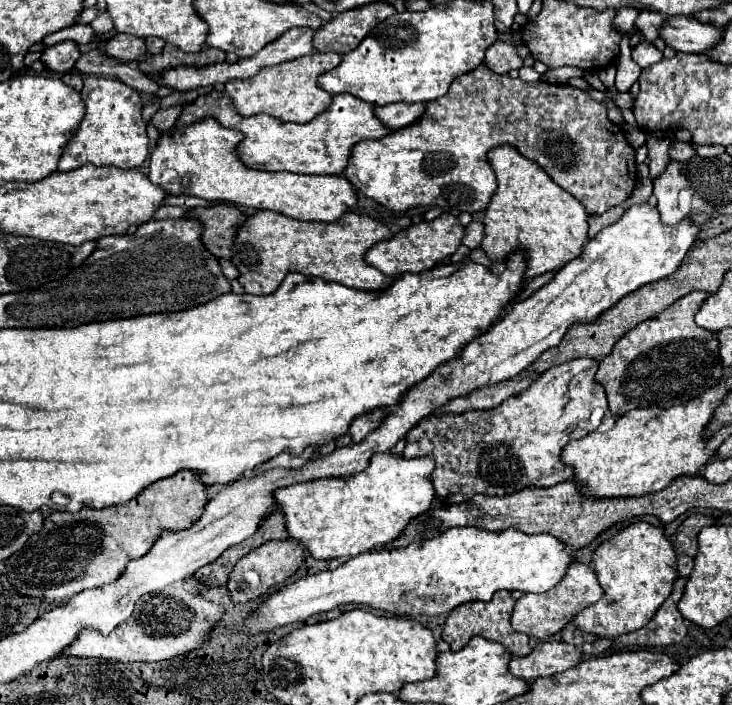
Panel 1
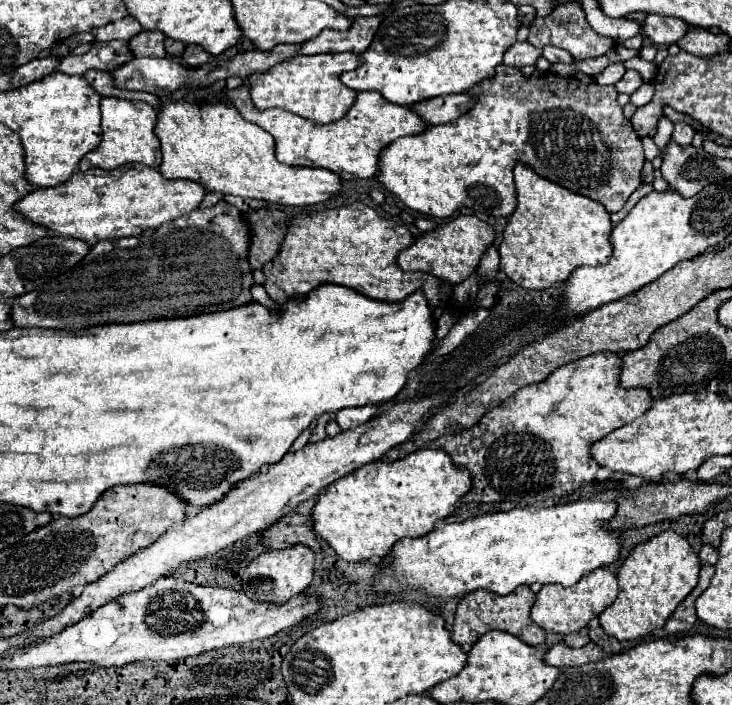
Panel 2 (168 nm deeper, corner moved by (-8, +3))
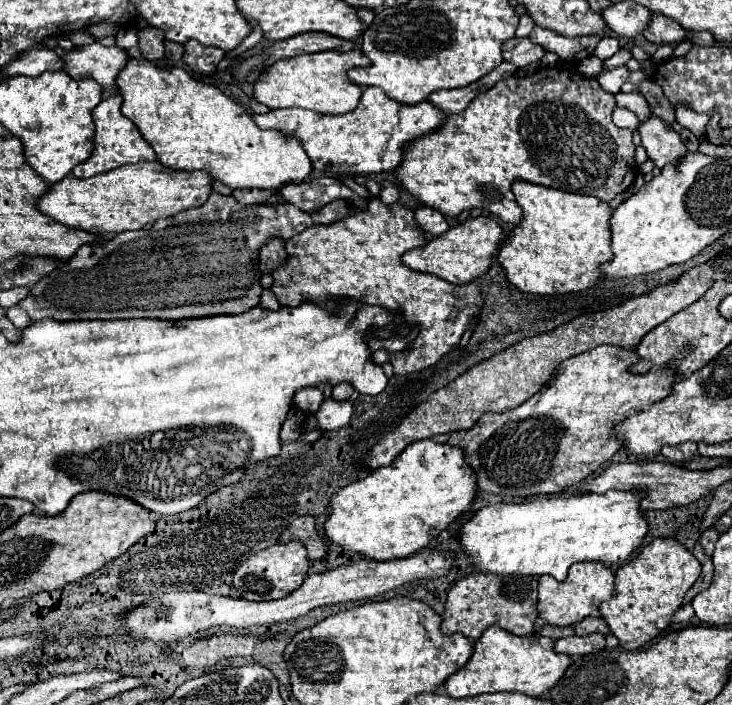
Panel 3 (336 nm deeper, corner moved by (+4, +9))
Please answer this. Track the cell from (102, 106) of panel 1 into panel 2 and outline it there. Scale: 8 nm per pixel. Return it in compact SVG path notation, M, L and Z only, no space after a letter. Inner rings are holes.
M104 96L100 108L102 108L102 142L80 160L80 170L88 170L94 166L114 170L128 162L140 162L158 168L162 162L162 154L160 154L160 140L154 134L156 110L146 102L114 96Z

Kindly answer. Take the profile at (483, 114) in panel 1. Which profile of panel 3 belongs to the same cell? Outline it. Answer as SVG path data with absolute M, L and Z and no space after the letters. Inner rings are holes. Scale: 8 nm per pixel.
M540 68L534 76L528 78L510 76L472 100L472 104L464 112L448 116L436 132L414 140L406 148L404 162L396 168L396 174L404 190L422 200L426 206L442 212L444 216L456 218L462 210L480 208L514 226L520 224L524 218L522 208L516 204L510 190L516 180L548 188L560 188L574 194L588 194L600 200L612 200L618 192L624 192L638 174L638 166L634 162L636 146L632 142L632 130L622 130L614 126L614 106L614 94L604 92L596 78L580 76L580 72L576 70Z

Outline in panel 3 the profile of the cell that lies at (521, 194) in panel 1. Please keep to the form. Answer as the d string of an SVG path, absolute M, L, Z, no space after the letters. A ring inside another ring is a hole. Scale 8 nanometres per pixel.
M514 182L512 192L524 210L524 220L510 232L498 252L498 262L504 266L508 280L522 292L542 296L570 294L596 286L602 280L600 266L612 260L612 212L630 192L622 192L608 202L528 182Z

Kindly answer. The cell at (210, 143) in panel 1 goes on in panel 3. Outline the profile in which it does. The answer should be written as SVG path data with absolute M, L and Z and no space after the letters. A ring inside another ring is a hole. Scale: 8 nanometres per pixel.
M130 58L126 68L116 78L122 96L122 114L130 118L142 132L144 140L158 154L158 162L172 170L206 170L214 180L230 188L272 188L282 190L286 184L304 182L312 170L300 140L278 130L262 130L252 116L232 98L222 94L216 86L192 78L184 68L168 66L166 62L148 62Z

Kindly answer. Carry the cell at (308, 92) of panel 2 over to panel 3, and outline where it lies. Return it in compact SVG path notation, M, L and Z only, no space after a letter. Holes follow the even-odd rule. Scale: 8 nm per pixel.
M328 50L320 54L304 54L276 62L254 84L254 98L268 108L308 108L320 114L346 114L352 112L362 96L362 88L348 80L348 70L368 66L370 58L360 50L340 52Z

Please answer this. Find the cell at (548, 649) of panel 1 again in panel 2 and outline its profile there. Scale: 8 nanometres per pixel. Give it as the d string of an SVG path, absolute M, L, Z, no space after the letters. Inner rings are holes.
M554 644L546 656L544 662L556 668L568 668L568 666L584 666L590 662L598 662L604 658L604 652L594 644L586 644L582 648L570 648L566 644Z

